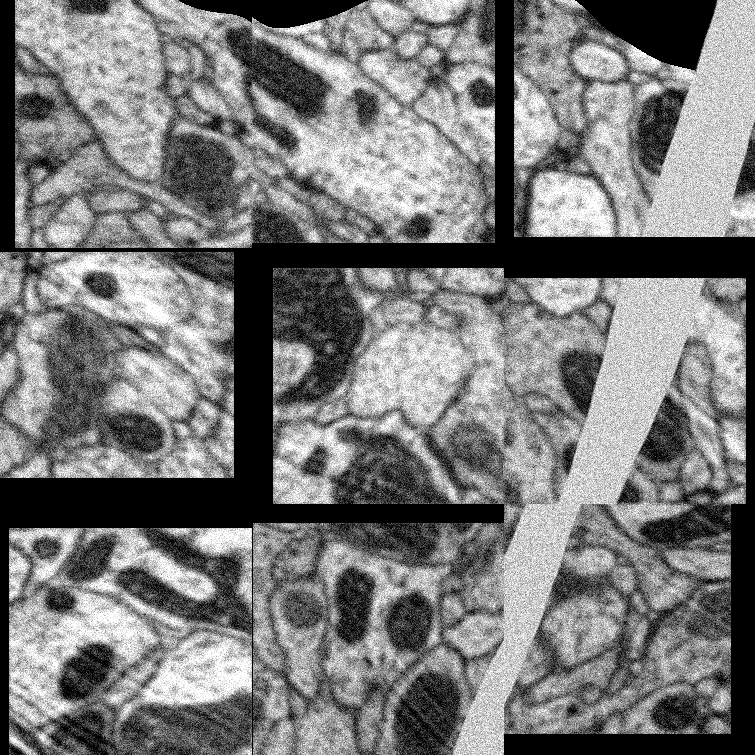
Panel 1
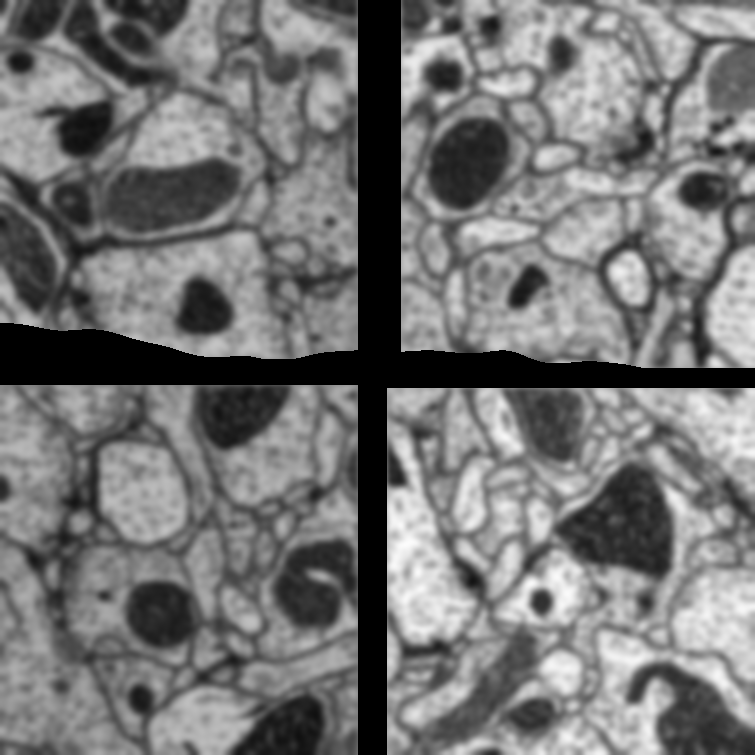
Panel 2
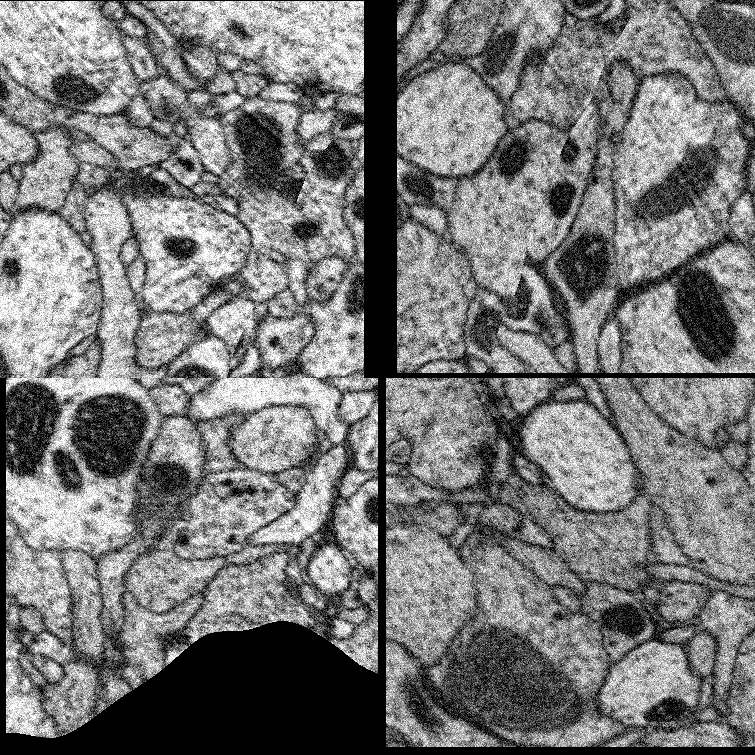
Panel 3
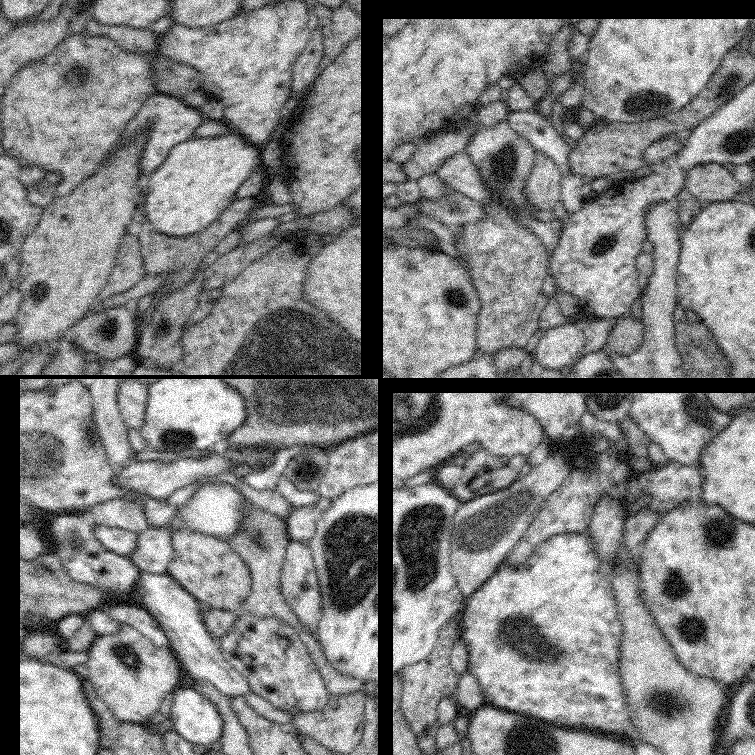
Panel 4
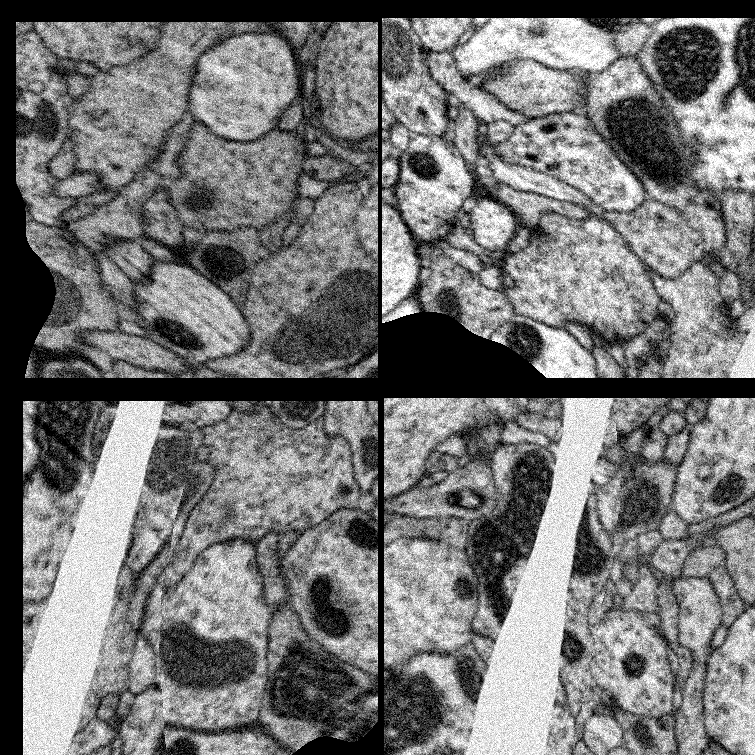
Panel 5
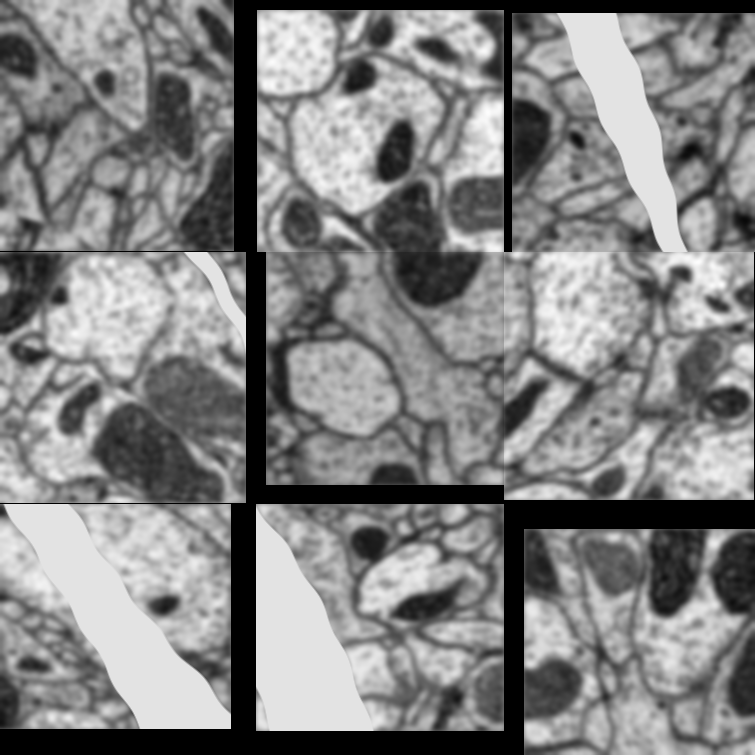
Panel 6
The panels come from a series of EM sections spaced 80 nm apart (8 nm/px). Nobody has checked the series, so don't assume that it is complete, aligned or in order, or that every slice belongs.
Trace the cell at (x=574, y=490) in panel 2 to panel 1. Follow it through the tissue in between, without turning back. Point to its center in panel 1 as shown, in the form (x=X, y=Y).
(x=85, y=171)

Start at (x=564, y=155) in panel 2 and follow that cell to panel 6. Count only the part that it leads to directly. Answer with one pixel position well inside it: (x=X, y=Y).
(x=712, y=87)

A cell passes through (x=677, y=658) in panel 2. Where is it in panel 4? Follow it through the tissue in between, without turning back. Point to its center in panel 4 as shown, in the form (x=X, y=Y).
(x=469, y=401)

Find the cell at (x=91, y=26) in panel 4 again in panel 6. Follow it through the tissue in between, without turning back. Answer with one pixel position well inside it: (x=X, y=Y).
(x=438, y=393)

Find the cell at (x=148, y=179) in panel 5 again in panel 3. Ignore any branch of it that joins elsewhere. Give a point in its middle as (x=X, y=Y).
(x=724, y=615)

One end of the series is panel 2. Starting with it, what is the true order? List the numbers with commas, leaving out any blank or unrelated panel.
2, 1, 6, 5, 3, 4

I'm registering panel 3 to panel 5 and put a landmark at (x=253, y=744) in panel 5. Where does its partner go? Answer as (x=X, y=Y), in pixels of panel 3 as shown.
(x=627, y=314)

